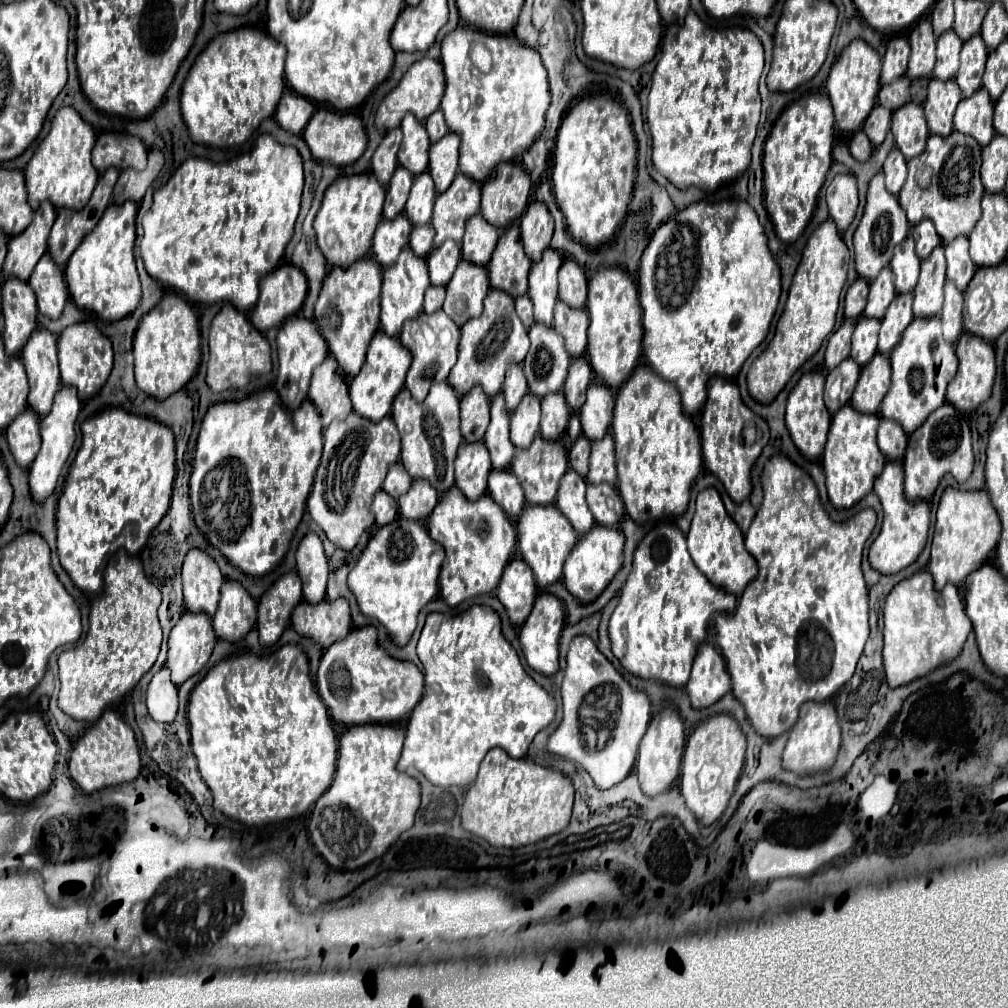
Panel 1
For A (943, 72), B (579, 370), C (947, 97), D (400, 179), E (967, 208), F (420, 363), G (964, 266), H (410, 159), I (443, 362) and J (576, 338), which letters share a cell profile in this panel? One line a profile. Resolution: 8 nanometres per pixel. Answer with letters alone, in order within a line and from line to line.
A
B
C
D
E
F I
G
H
J

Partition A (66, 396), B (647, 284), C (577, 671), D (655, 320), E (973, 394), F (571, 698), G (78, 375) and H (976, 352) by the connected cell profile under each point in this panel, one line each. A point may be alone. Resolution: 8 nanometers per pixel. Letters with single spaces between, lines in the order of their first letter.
A
B D
C F
E H
G

